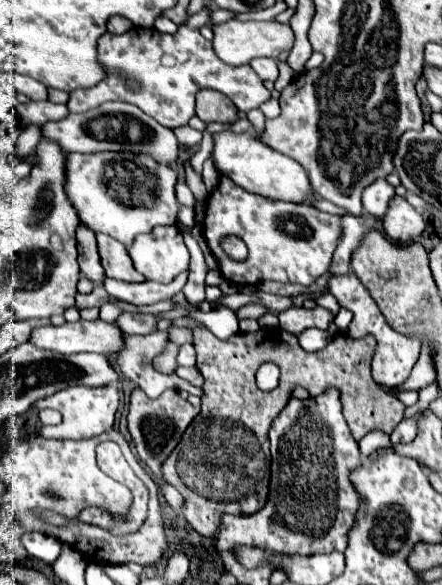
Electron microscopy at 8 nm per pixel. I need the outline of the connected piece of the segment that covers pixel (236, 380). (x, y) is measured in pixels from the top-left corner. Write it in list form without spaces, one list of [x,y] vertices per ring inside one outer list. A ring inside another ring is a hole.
[[[195,327],[191,333],[197,351],[197,369],[205,377],[205,395],[201,413],[187,427],[183,439],[163,463],[161,473],[165,481],[183,495],[183,515],[189,525],[207,539],[215,535],[223,513],[251,515],[263,507],[269,491],[269,467],[265,465],[269,451],[261,451],[261,447],[269,447],[267,431],[271,421],[287,405],[295,387],[307,389],[311,397],[321,395],[329,387],[339,389],[343,417],[355,441],[375,429],[389,435],[403,419],[405,405],[397,397],[385,393],[371,377],[371,359],[377,345],[373,337],[351,339],[341,333],[321,351],[307,353],[301,349],[297,337],[283,329],[267,331],[261,327],[253,333],[237,333],[225,341],[217,339],[207,327]],[[263,363],[275,363],[281,371],[279,385],[273,391],[261,391],[257,387],[255,373]],[[225,427],[227,439],[231,439],[227,447],[237,447],[233,439],[239,437],[247,449],[225,451]],[[251,443],[257,445],[257,451],[251,451]]]

